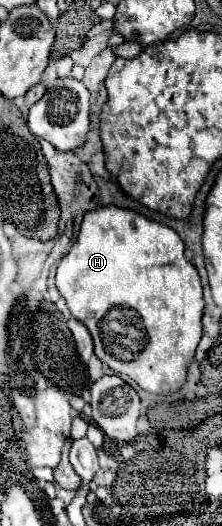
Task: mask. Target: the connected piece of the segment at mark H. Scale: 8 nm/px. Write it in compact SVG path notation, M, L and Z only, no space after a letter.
M104 205L104 207L98 207L94 211L88 211L88 213L84 213L76 243L72 245L70 253L58 265L56 285L58 285L58 291L62 293L62 297L66 299L66 305L70 309L70 313L88 327L88 331L94 339L94 353L114 373L128 375L132 381L136 381L142 389L146 389L150 393L172 393L172 391L182 387L182 379L186 375L186 369L188 369L190 361L194 359L194 353L196 353L196 347L198 347L198 341L200 341L200 335L202 335L200 319L202 319L204 299L202 299L202 285L200 285L198 271L186 259L186 249L182 245L182 239L178 237L178 233L174 233L174 229L158 225L156 221L150 221L148 217L136 213L134 209L124 209L124 207L116 207L116 205Z

